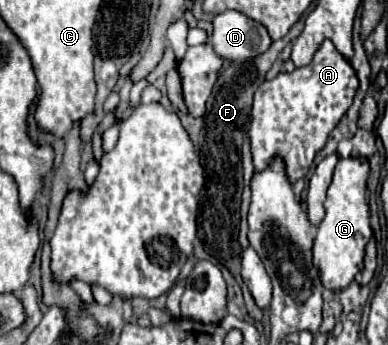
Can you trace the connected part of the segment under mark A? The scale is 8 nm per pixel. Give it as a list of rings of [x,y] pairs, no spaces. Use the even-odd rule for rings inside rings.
[[[325,39],[317,49],[313,61],[305,67],[297,67],[291,73],[279,73],[271,81],[263,81],[255,93],[249,143],[255,171],[265,171],[267,163],[279,155],[285,163],[285,171],[291,183],[303,179],[313,165],[317,151],[323,149],[329,133],[337,127],[345,111],[351,107],[359,79],[355,69],[335,45]]]

